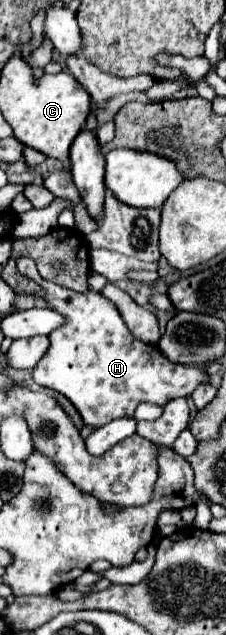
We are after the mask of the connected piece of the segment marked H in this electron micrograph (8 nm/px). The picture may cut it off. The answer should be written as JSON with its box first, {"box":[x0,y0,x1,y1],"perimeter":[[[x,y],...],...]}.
{"box":[17,258,209,428],"perimeter":[[[19,258],[17,268],[45,290],[45,302],[51,310],[65,318],[65,324],[49,334],[51,348],[43,354],[43,360],[33,368],[33,380],[41,386],[53,388],[65,394],[79,410],[85,424],[95,428],[123,416],[133,416],[141,402],[165,406],[179,396],[191,396],[197,384],[209,382],[205,370],[175,364],[161,354],[153,344],[137,340],[125,326],[115,304],[99,292],[73,292],[43,280],[29,258]]]}

